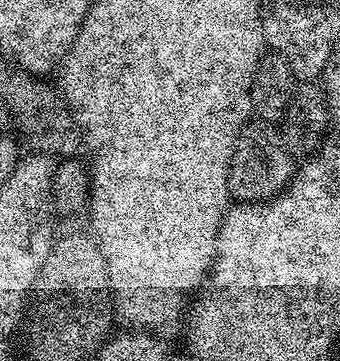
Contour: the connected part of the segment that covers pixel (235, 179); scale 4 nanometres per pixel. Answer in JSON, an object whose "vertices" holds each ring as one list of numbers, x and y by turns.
{"vertices":[[251,119,240,131,232,151,232,163,228,167,228,191,235,202,239,201,266,201,286,188,286,184,294,178,296,168,295,158,286,148,286,141,282,137,281,128,272,121]]}

